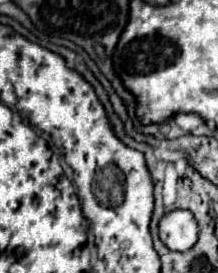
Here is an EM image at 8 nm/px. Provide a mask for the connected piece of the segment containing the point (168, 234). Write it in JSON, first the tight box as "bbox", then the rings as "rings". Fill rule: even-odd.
{"bbox":[159,210,199,252],"rings":[[[173,210],[161,218],[159,236],[169,250],[187,252],[199,236],[197,220],[189,210]]]}

